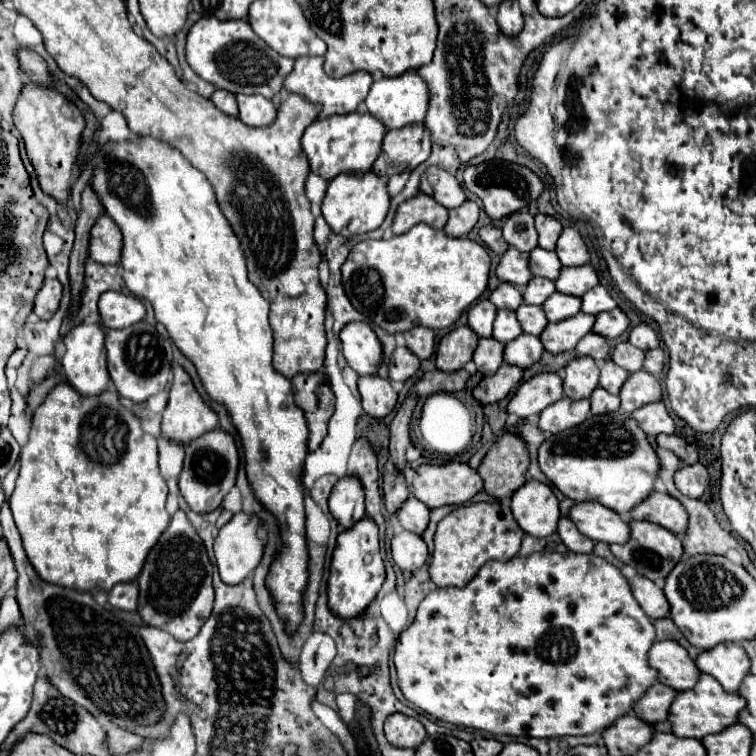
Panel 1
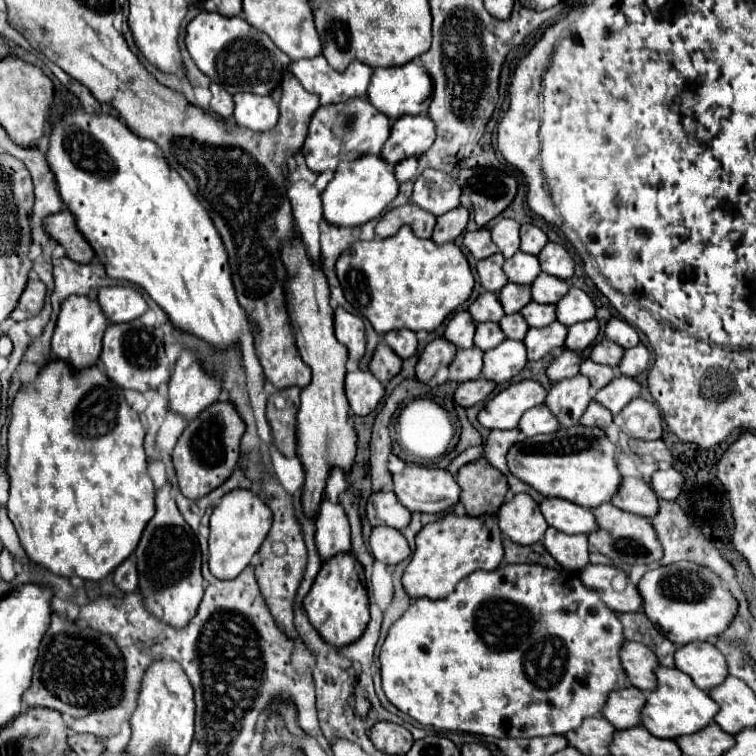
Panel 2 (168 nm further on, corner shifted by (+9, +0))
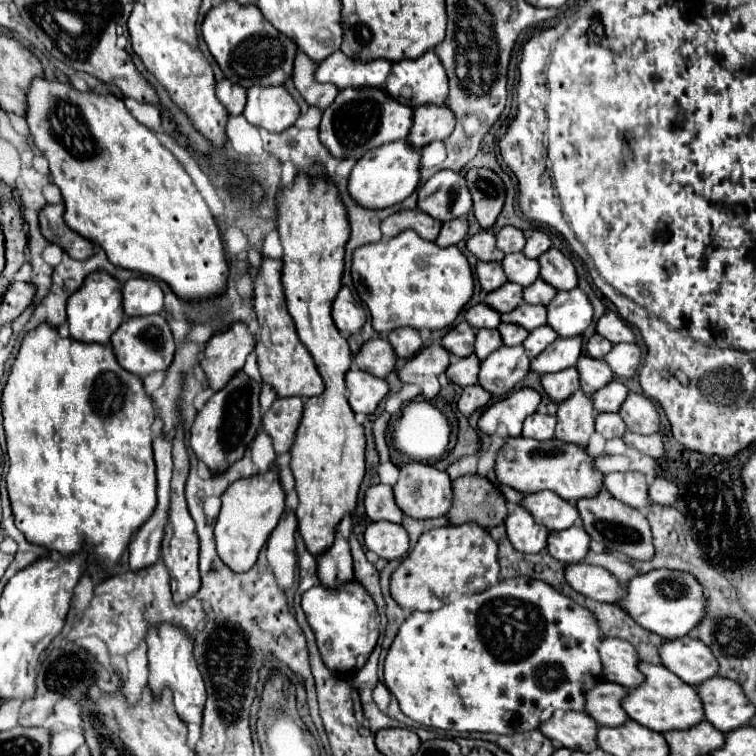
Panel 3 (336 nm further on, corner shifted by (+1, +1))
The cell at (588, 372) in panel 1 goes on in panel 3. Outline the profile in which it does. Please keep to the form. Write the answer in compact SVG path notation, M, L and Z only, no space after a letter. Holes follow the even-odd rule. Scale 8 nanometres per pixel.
M577 391L573 397L563 401L563 405L559 405L555 439L587 447L587 441L593 431L595 411L591 407L591 397L585 395L583 391Z

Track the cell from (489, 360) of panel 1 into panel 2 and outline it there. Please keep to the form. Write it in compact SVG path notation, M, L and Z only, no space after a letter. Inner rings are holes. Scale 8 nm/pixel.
M477 346L459 350L455 360L449 366L449 372L451 372L449 380L455 380L455 382L475 380L481 376L481 368L483 368L483 350L479 350Z

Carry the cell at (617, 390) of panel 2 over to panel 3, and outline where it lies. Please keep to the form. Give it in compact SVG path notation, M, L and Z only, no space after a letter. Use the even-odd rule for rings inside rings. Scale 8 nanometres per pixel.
M611 381L603 389L599 389L599 391L595 391L591 395L593 409L597 413L609 413L609 411L617 413L619 407L621 407L621 403L623 403L623 399L627 397L627 393L629 393L629 389L623 383Z

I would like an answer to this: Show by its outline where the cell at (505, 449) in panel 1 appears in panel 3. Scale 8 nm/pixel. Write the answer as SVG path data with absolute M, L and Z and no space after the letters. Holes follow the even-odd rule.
M467 475L453 481L453 505L447 513L449 525L477 523L483 529L501 525L507 517L505 497L479 475Z

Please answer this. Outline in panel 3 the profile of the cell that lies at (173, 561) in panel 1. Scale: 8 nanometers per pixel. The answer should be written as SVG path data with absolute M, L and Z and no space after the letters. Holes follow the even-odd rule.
M183 423L177 425L175 437L173 437L173 479L171 479L171 509L169 509L169 523L165 527L165 537L161 543L161 557L169 569L171 575L171 591L173 599L185 601L199 589L199 537L195 533L195 523L187 511L185 503L185 481L189 475L189 453L185 447L185 433Z

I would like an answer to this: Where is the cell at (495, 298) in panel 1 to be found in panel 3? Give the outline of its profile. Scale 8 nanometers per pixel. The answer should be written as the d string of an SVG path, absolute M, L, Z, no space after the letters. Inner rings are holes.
M479 303L479 305L473 305L473 307L469 307L469 309L465 311L465 321L467 321L473 329L483 329L483 327L495 329L495 327L501 323L501 315L499 315L495 309Z

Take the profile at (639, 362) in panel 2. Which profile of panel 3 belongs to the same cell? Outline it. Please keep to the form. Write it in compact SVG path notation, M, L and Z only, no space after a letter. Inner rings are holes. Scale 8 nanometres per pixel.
M617 343L605 357L607 365L617 377L633 377L641 365L641 351L637 343Z

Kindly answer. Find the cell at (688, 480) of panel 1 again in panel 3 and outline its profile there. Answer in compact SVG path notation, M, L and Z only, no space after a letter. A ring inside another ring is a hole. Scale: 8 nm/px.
M655 479L649 485L649 499L659 505L671 505L677 499L677 485L667 479Z

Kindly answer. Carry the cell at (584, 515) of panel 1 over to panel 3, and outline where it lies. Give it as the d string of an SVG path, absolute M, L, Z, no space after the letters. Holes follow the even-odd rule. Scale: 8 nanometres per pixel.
M551 491L527 493L519 505L525 507L531 517L539 525L545 525L549 531L561 531L579 521L577 507L573 507L571 503Z

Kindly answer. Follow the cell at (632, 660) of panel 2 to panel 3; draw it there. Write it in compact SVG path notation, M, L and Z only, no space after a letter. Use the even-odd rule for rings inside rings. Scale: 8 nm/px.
M611 637L603 639L599 643L599 657L601 657L601 665L603 665L603 675L607 677L607 681L619 683L629 691L643 683L643 675L637 669L639 657L627 641L619 641L619 639L611 639Z

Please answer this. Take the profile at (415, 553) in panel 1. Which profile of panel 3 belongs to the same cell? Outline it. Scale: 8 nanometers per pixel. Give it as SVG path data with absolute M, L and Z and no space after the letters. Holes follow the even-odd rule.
M375 521L365 529L365 547L387 561L401 559L409 551L409 535L397 523Z

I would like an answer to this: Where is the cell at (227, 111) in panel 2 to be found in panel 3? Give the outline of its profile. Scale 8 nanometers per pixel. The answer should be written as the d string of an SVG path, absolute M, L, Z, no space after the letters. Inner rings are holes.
M223 79L223 81L217 83L217 97L227 107L227 111L231 115L241 115L243 109L245 109L247 89L241 87L241 85L231 83L229 79Z

